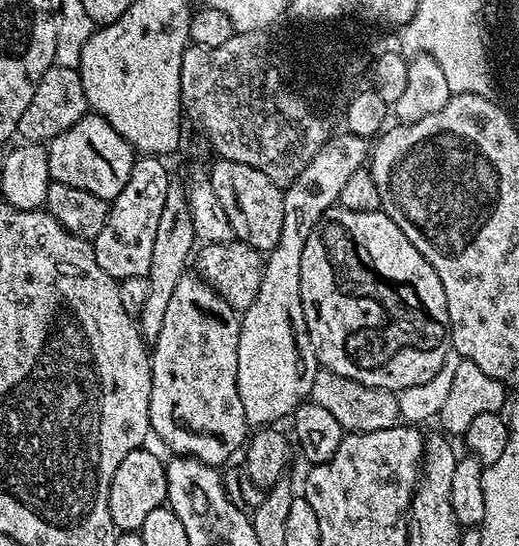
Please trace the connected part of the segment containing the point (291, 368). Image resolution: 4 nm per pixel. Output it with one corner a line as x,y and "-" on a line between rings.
341,132
341,135
330,137
329,141
325,143
325,147
313,157
307,164
307,168
303,168
303,172
299,172
299,176
291,185
284,187
285,195
283,196
283,232
279,236
279,244
275,244
273,250
268,251
264,255
265,268
263,270
263,280
259,284
259,292
255,296
255,300
251,303
251,308
247,308
240,315
241,327
239,328
239,348
237,349
237,387
239,388
239,400
243,400
243,412
245,413
246,423
253,428
269,428
277,422
280,418
288,419
293,411
310,397
309,394
313,390
313,381
317,378
317,370
319,371
319,363
317,360
317,353
313,351
311,344
311,336
307,332
307,324
303,316
303,300
301,299
301,269
303,268
303,244
307,244
307,236
311,236
311,232
315,228
315,224
319,224
319,220
324,216
328,210
333,209
338,205
337,197
339,191
343,189
343,184
354,174
356,170
362,169
366,165
367,159
371,154
370,139
360,138
348,132

